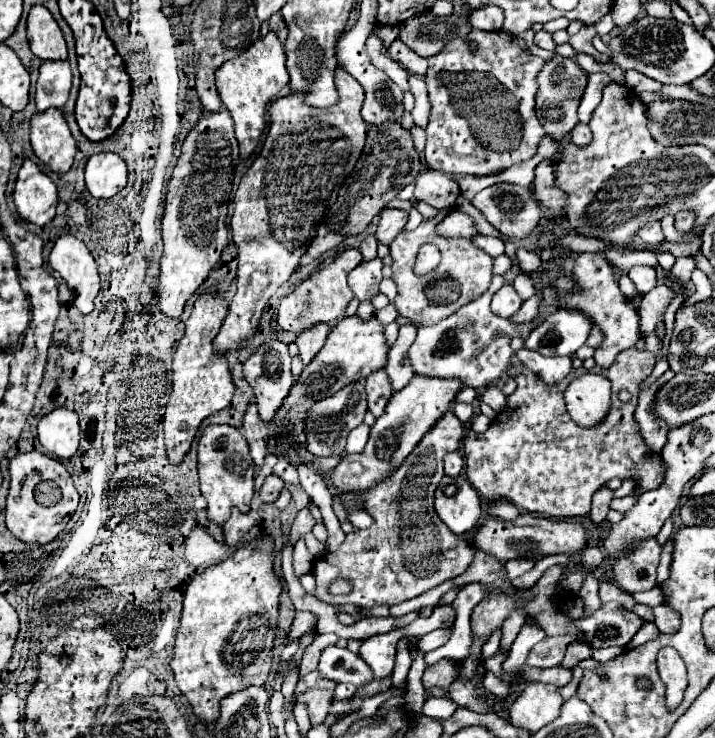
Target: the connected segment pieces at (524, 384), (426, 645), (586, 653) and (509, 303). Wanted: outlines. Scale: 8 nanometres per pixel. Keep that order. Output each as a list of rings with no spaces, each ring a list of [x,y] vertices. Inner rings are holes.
[[[632,348],[620,352],[614,364],[604,368],[604,376],[612,382],[612,406],[608,416],[592,428],[578,426],[570,418],[564,402],[564,390],[579,376],[578,369],[556,386],[544,384],[530,370],[524,370],[518,376],[510,370],[508,374],[516,380],[518,388],[508,396],[506,408],[486,432],[478,434],[468,430],[464,436],[466,476],[470,474],[470,484],[486,502],[502,498],[520,510],[550,518],[588,514],[592,494],[612,480],[612,476],[618,476],[620,480],[630,476],[640,490],[656,488],[662,482],[664,464],[660,456],[650,456],[634,420],[638,386],[650,376],[654,364],[654,354]],[[622,390],[630,392],[630,402],[620,402],[618,394]]]
[[[444,628],[444,630],[434,630],[434,632],[430,632],[430,634],[424,634],[422,636],[422,640],[420,640],[420,650],[422,652],[430,652],[430,650],[434,650],[434,648],[440,648],[442,644],[446,644],[448,640],[450,640],[450,636],[452,636],[452,628]]]
[[[572,642],[566,648],[566,658],[562,660],[562,668],[574,668],[580,660],[590,658],[592,656],[592,648],[584,642]]]
[[[504,284],[494,296],[492,296],[492,312],[502,318],[512,318],[522,306],[522,298],[514,290],[512,284]]]

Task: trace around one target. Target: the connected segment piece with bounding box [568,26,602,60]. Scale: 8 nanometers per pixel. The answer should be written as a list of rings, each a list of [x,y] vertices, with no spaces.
[[[582,26],[582,30],[578,34],[574,34],[568,42],[576,48],[576,52],[584,52],[584,54],[590,54],[594,58],[602,58],[600,52],[596,52],[596,48],[592,46],[592,38],[596,36],[596,30],[594,26]]]

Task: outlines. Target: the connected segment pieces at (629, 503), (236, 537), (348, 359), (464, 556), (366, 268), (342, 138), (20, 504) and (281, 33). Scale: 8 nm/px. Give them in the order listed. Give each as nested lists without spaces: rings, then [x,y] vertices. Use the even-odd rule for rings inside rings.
[[[636,488],[634,492],[630,492],[630,494],[624,496],[624,498],[614,498],[612,504],[610,504],[610,508],[612,508],[612,510],[618,510],[618,512],[622,512],[622,514],[626,514],[626,510],[630,510],[630,508],[638,502],[638,494],[642,494],[642,492],[638,492],[638,488]]]
[[[234,508],[234,512],[230,514],[230,518],[222,524],[222,532],[224,532],[224,542],[228,546],[236,546],[242,536],[256,524],[256,520],[250,514],[242,514],[238,508]]]
[[[358,316],[342,318],[338,324],[332,326],[332,330],[326,336],[326,344],[314,356],[314,362],[304,366],[300,378],[296,384],[290,388],[290,394],[282,402],[282,408],[274,414],[274,420],[266,424],[268,430],[272,430],[272,436],[268,438],[268,454],[274,454],[278,458],[288,458],[296,466],[298,464],[308,464],[314,468],[318,474],[322,474],[328,468],[334,468],[340,458],[318,458],[308,452],[306,448],[306,412],[310,412],[312,404],[338,392],[346,384],[358,382],[362,378],[368,378],[374,370],[384,368],[386,364],[386,344],[384,344],[384,326],[378,324],[378,320],[372,316],[370,320],[358,320]]]
[[[448,410],[390,478],[362,494],[360,506],[372,514],[376,522],[366,530],[346,534],[338,550],[324,552],[314,560],[316,596],[322,602],[354,604],[364,610],[378,604],[394,606],[460,576],[472,564],[474,548],[470,542],[452,534],[434,512],[434,490],[444,476],[442,458],[460,448],[462,436],[464,424]],[[338,576],[352,584],[350,594],[328,594],[328,584]]]
[[[374,258],[368,262],[360,262],[350,274],[348,274],[348,284],[356,298],[370,300],[372,296],[378,294],[378,284],[382,280],[382,260]]]
[[[340,66],[334,76],[340,98],[330,108],[306,106],[302,92],[276,98],[270,104],[268,136],[234,194],[230,234],[238,246],[238,280],[228,316],[214,340],[216,350],[228,352],[234,342],[242,346],[256,334],[264,304],[300,264],[326,210],[336,202],[338,188],[362,154],[368,130],[360,116],[364,90]]]
[[[42,452],[20,454],[10,460],[10,490],[6,498],[6,526],[22,542],[52,542],[72,518],[78,506],[78,492],[66,468]]]
[[[280,12],[272,14],[272,16],[270,16],[270,20],[268,20],[264,26],[266,26],[266,30],[274,30],[274,32],[278,34],[280,42],[284,42],[284,40],[286,40],[288,28],[286,28],[286,24],[284,24],[284,20],[282,20],[282,14],[280,14]]]

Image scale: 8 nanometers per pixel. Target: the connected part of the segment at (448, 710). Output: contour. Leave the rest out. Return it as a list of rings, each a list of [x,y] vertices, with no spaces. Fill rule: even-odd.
[[[428,696],[426,702],[424,702],[424,714],[430,716],[430,718],[440,718],[440,720],[446,720],[454,714],[456,710],[456,702],[450,700],[450,698],[434,698],[434,696]]]

